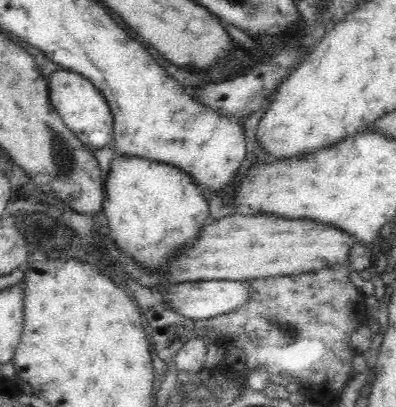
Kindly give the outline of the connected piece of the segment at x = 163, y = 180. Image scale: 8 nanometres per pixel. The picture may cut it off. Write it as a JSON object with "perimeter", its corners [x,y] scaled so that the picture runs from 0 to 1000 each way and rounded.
{"perimeter":[[[293,381],[273,428],[263,432],[263,455],[265,486],[258,491],[255,521],[270,538],[268,560],[278,568],[283,592],[303,617],[374,666],[412,676],[412,663],[432,646],[442,624],[487,597],[525,550],[525,501],[510,459],[495,455],[460,415],[424,400]]]}

